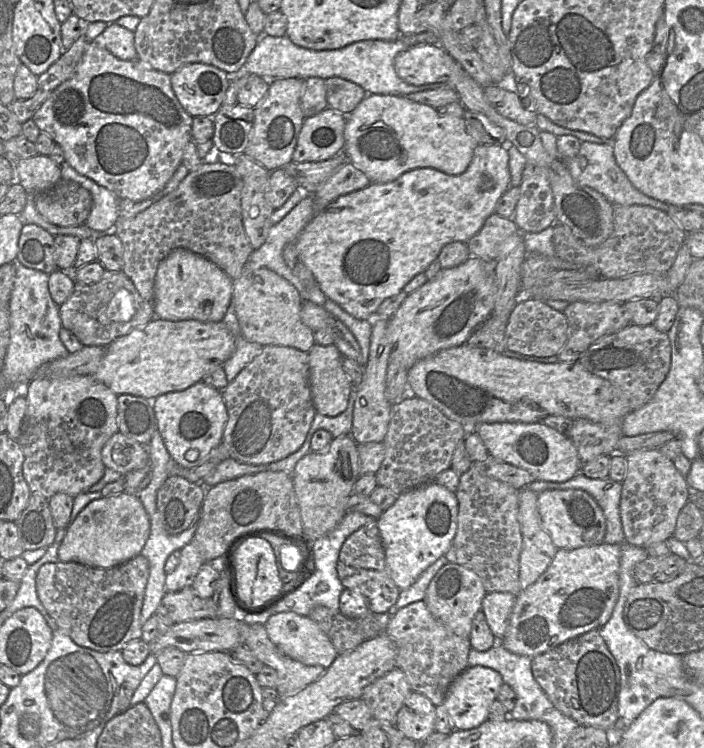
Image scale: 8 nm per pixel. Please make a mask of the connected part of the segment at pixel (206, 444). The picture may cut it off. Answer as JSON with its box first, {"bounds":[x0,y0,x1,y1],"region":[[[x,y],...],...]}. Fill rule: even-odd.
{"bounds":[153,381,228,469],"region":[[[203,381],[183,391],[158,396],[153,401],[153,410],[157,430],[166,450],[172,459],[183,468],[195,469],[204,463],[208,455],[222,443],[223,431],[228,419],[222,391],[204,384]],[[189,449],[198,450],[197,460],[188,461],[185,458],[185,453]]]}

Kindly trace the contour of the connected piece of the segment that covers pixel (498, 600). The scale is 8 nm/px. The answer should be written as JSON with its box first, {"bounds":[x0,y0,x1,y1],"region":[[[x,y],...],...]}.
{"bounds":[482,592,516,640],"region":[[[487,592],[482,601],[482,612],[497,640],[501,640],[506,632],[516,597],[509,592]]]}

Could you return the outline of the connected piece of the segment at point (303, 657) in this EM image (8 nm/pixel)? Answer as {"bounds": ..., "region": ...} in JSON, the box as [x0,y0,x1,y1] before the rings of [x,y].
{"bounds":[264,612,338,668],"region":[[[295,612],[273,614],[264,624],[269,639],[289,658],[309,666],[328,668],[338,653],[327,635],[308,616]]]}

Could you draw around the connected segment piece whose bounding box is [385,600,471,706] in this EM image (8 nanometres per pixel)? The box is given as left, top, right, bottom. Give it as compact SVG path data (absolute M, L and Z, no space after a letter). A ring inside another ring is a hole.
M422 600L396 611L387 624L385 634L396 647L397 668L406 675L411 691L425 695L435 706L443 704L452 681L469 667L469 640L454 634L436 619Z

